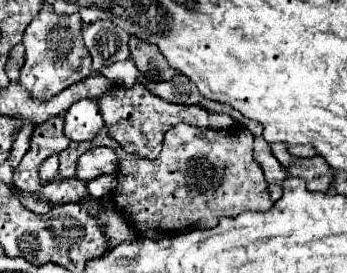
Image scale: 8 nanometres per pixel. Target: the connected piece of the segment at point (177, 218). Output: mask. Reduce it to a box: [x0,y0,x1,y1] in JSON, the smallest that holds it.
[60,123,273,239]

